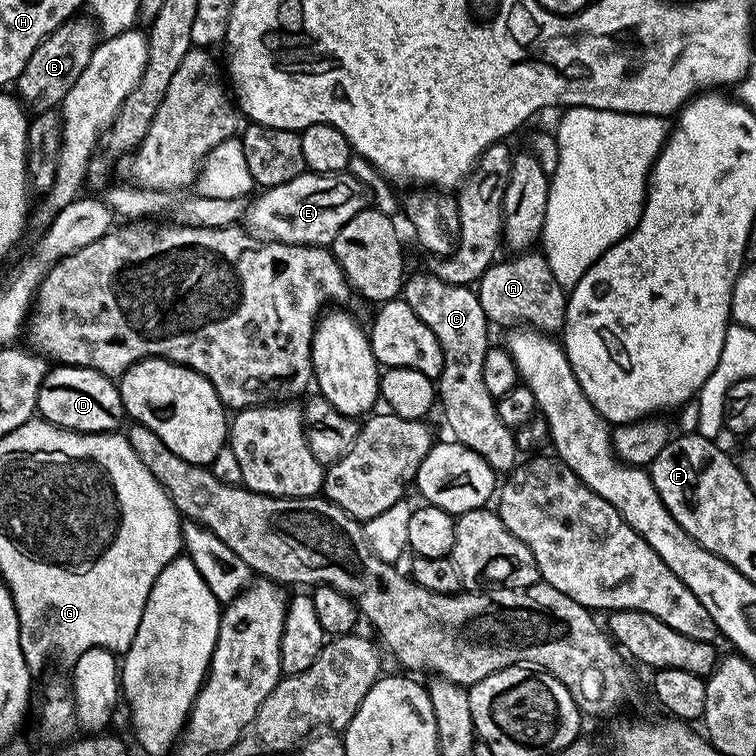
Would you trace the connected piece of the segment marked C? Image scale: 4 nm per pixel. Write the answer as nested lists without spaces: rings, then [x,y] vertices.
[[[431,271],[416,272],[404,281],[402,299],[408,303],[410,310],[434,330],[438,346],[442,346],[442,374],[438,381],[438,404],[444,407],[444,420],[452,431],[451,439],[466,446],[478,454],[493,472],[507,474],[517,467],[518,449],[513,429],[498,418],[496,397],[486,390],[482,379],[482,362],[490,347],[488,331],[490,325],[482,310],[479,295],[467,284],[442,282],[442,278],[432,275]]]

